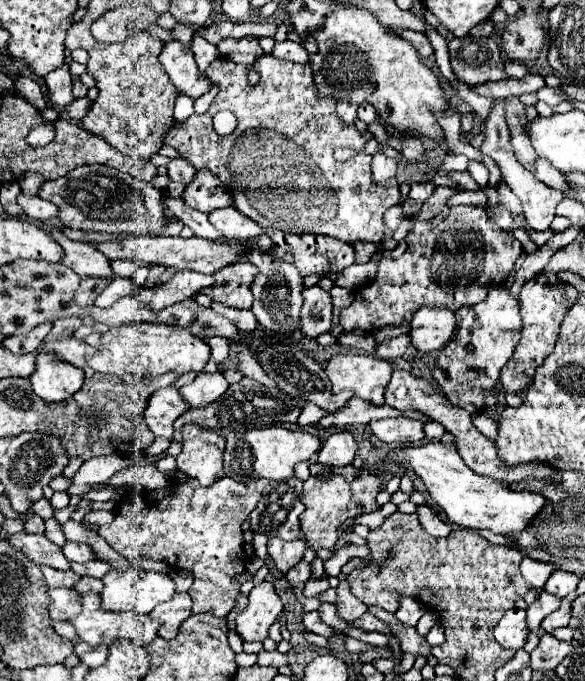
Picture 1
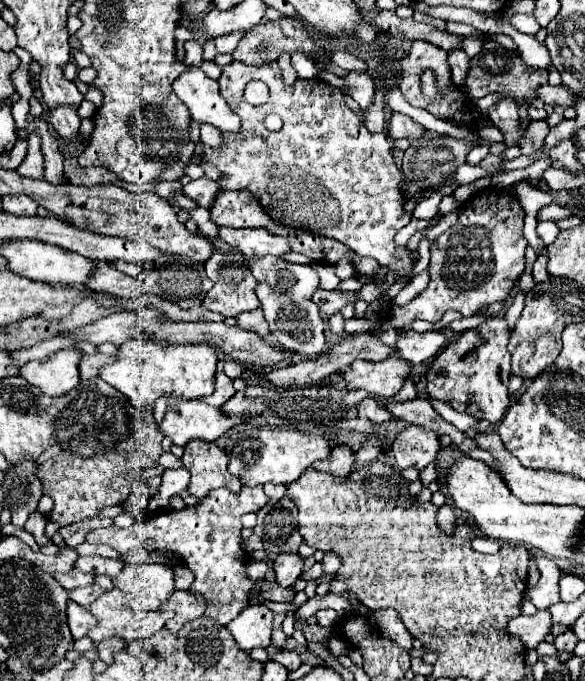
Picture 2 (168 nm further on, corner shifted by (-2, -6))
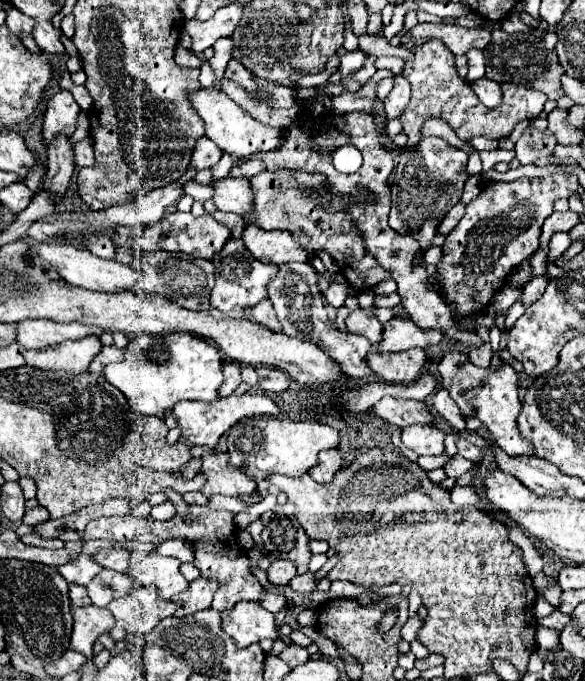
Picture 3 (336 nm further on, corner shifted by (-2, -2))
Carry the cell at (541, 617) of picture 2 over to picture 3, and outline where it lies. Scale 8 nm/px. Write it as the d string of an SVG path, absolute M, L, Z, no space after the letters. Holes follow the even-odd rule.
M538 600L538 602L534 604L534 608L532 608L532 614L534 614L534 618L536 618L538 622L542 622L542 618L550 616L552 612L554 612L554 606L548 604L548 602L544 602L544 600Z

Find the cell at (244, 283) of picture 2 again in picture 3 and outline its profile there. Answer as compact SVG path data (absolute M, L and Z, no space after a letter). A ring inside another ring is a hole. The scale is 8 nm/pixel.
M230 238L224 244L224 248L214 256L212 262L216 266L216 284L210 294L210 306L218 308L220 312L244 310L244 308L250 308L256 302L264 300L268 296L266 286L278 272L278 266L262 264L260 260L252 258L252 254L248 254L248 250L244 250L244 244L240 242L240 238Z

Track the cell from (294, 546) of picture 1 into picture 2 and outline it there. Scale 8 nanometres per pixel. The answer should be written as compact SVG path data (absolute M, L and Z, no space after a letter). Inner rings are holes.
M278 554L274 560L276 582L282 588L290 588L302 574L302 556L300 554Z

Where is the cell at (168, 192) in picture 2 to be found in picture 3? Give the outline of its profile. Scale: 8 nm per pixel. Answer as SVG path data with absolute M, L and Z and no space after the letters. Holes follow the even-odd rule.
M186 182L184 186L184 194L188 194L188 196L192 196L194 200L198 200L198 202L206 202L206 200L210 200L212 198L212 188L210 186L202 186L202 184L196 184L196 182Z

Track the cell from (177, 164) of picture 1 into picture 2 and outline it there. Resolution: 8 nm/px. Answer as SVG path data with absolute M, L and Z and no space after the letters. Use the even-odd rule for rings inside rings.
M200 178L200 180L192 180L190 184L186 184L184 190L186 190L188 198L192 198L194 202L198 202L198 206L210 208L212 206L212 198L216 198L216 194L222 188L218 186L218 182L210 180L210 178Z

